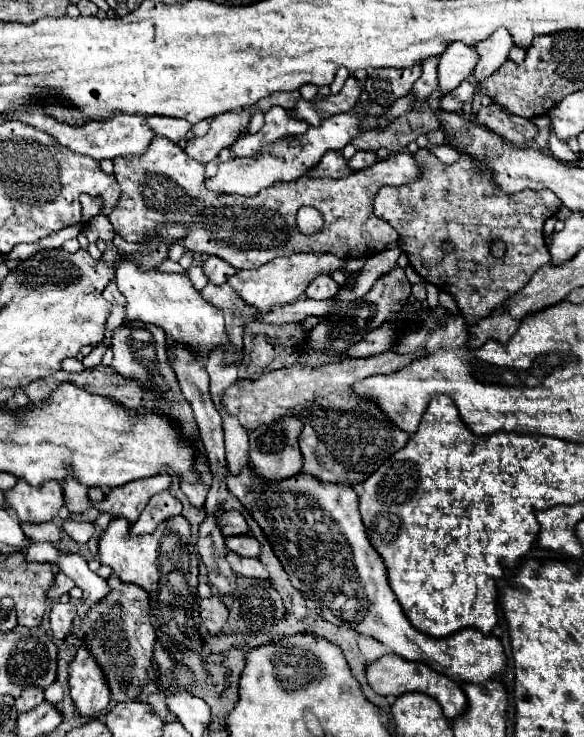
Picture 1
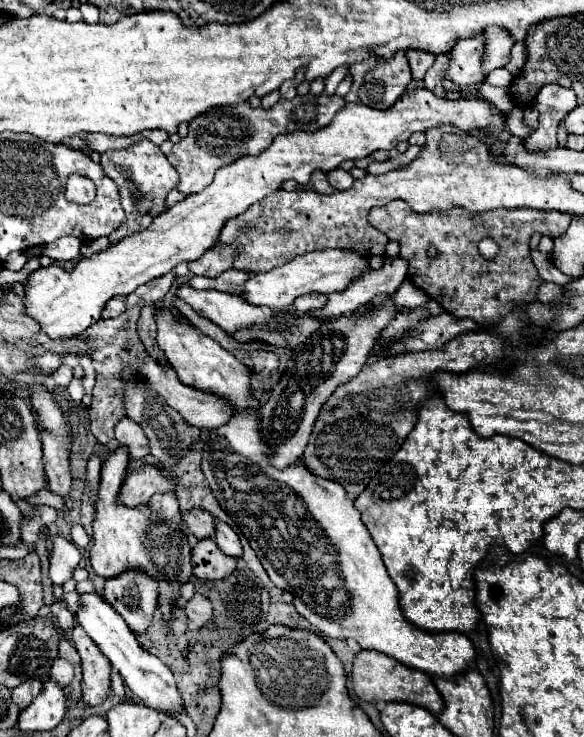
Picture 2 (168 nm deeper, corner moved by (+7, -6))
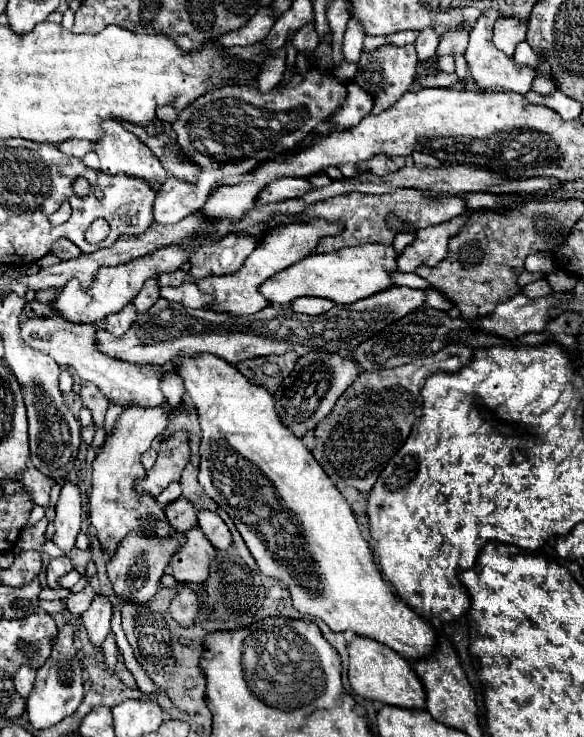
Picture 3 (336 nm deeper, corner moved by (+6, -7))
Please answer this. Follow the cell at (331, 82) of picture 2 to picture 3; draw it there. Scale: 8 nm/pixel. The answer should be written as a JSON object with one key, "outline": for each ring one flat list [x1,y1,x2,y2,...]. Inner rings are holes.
{"outline":[[349,20,347,30,345,30,345,38,343,38,343,56,349,62,357,62,361,56,361,48,363,48,363,26,357,20]]}

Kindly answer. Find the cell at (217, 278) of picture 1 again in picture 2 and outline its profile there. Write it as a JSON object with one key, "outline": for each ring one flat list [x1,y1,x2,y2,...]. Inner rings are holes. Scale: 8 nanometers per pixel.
{"outline":[[216,243,212,249,208,249,202,259,198,259,196,263,190,263,190,271,194,275,204,275,204,277,216,277,220,273,224,273,226,269,232,267,234,257,238,249,234,245,224,245,224,243]]}

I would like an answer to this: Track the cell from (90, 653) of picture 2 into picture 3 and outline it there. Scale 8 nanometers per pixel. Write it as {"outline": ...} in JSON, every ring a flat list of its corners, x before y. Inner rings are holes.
{"outline":[[95,596,89,610,81,616,81,624,95,648,103,648,107,634,111,632,111,602,105,596]]}

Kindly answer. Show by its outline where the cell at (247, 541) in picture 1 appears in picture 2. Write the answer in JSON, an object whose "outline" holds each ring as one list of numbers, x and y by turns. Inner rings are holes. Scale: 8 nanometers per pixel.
{"outline":[[214,519,214,539,216,539,218,547,222,549,222,553,226,553,230,557,242,555,242,545,240,545,238,535,234,533,234,529,230,525,226,525,220,519]]}

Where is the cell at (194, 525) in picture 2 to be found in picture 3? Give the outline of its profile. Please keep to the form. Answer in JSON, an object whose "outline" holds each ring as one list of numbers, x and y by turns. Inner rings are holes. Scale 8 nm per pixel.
{"outline":[[179,498,171,502,165,508,165,514,167,514,169,524,181,534,187,534,191,528,197,528,197,510,187,498]]}

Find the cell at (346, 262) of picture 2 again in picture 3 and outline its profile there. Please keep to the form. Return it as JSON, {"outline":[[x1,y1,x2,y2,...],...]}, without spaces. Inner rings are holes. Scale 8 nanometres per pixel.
{"outline":[[363,244,357,248,341,248,327,254,309,254,297,264,277,272,259,286,259,292,271,306,285,306,301,296,321,296,335,304,353,304,391,286,389,272,397,270,397,254,393,246]]}

